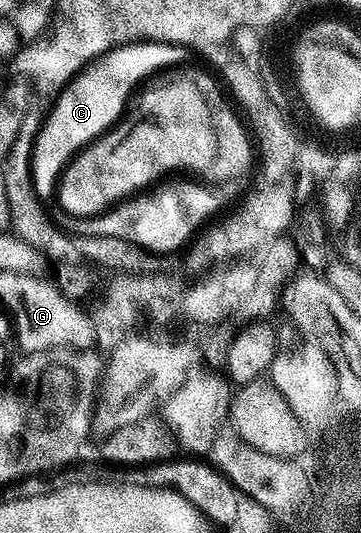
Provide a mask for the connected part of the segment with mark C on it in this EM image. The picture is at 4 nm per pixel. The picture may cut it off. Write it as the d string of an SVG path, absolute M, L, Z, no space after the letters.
M136 42L133 46L118 46L116 50L102 54L79 71L58 91L59 99L56 100L55 107L50 107L39 137L35 140L35 152L31 160L35 191L45 198L49 194L54 195L58 176L62 175L73 155L94 142L100 134L106 134L120 121L124 113L123 105L126 104L131 89L154 70L185 61L187 54L184 47L169 42Z

